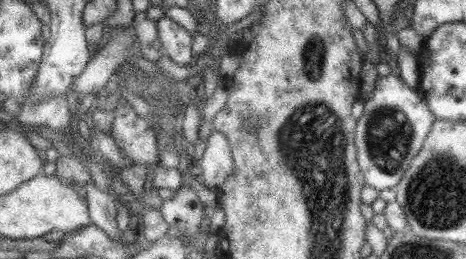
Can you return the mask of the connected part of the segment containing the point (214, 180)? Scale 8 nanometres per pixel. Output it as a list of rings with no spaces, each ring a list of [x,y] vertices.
[[[210,132],[203,156],[193,167],[207,189],[221,189],[223,182],[232,174],[233,160],[230,146],[219,132]]]

